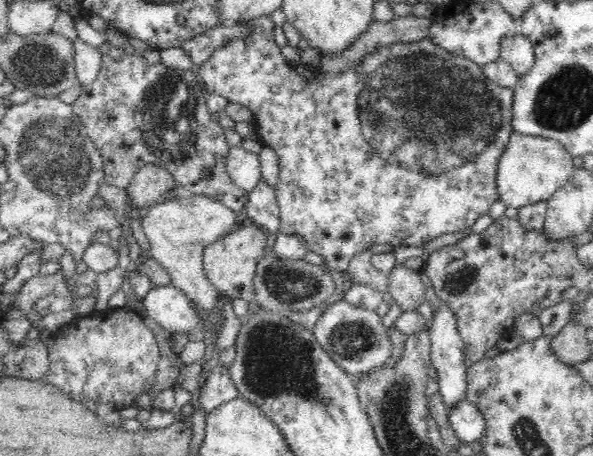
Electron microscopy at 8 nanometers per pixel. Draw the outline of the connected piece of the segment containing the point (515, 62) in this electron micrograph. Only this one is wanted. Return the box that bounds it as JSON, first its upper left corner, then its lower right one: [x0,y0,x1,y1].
[500,35,536,76]

